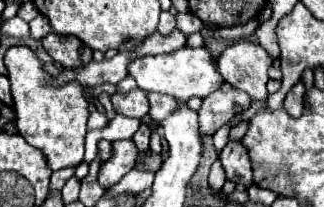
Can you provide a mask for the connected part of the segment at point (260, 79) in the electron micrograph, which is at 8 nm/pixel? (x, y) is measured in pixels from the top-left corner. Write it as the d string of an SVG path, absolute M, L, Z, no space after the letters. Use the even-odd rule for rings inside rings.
M248 39L236 41L234 45L226 47L226 51L218 57L218 71L222 73L222 77L234 89L246 91L254 101L254 107L241 117L243 120L230 121L231 128L241 121L250 120L254 113L258 113L258 109L264 107L264 101L268 99L266 83L270 65L272 57L268 55L268 51Z

